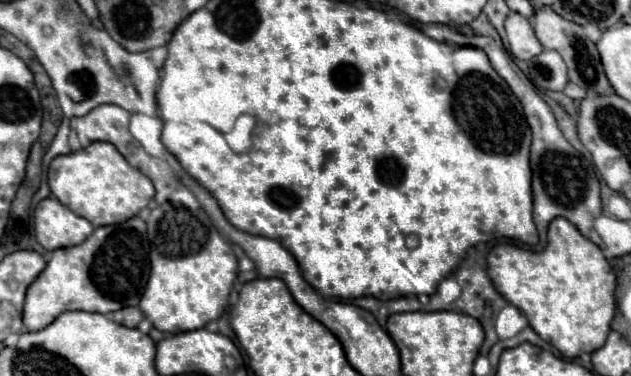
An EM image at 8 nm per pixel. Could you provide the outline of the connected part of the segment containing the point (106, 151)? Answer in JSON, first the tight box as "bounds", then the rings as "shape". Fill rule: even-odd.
{"bounds":[49,142,155,226],"shape":[[[93,142],[87,148],[81,148],[77,152],[57,156],[49,166],[49,188],[53,196],[63,202],[67,208],[71,208],[77,216],[87,218],[93,226],[111,226],[111,224],[123,224],[123,220],[129,220],[131,216],[137,216],[141,208],[149,204],[149,200],[155,196],[153,182],[141,174],[137,168],[133,168],[113,144],[109,142]]]}

